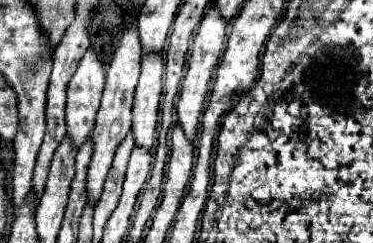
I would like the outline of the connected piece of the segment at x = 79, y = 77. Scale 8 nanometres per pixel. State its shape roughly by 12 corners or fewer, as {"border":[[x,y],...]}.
{"border":[[91,45],[67,87],[67,135],[91,135],[103,63]]}

